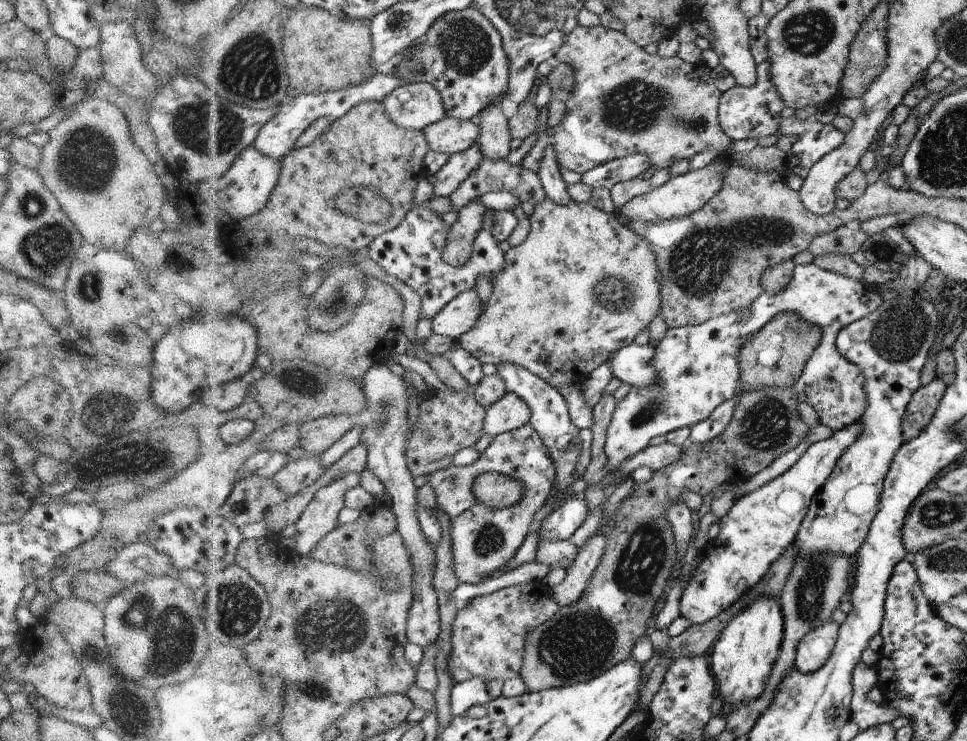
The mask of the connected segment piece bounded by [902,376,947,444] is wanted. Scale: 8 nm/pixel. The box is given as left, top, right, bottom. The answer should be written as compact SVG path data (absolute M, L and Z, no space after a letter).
M936 376L915 393L903 416L903 444L916 440L926 430L946 387L946 384Z

